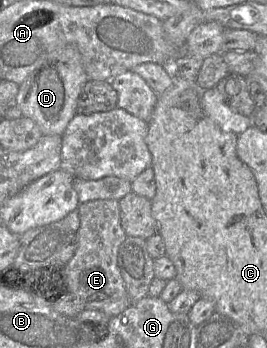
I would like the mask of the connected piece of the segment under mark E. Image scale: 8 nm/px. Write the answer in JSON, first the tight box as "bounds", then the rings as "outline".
{"bounds":[63,199,131,318],"outline":[[[98,199],[80,203],[78,212],[80,227],[76,232],[77,248],[74,256],[63,267],[65,291],[77,296],[83,302],[85,307],[84,310],[99,310],[110,318],[115,317],[131,305],[118,266],[119,248],[127,237],[120,222],[119,200]]]}

